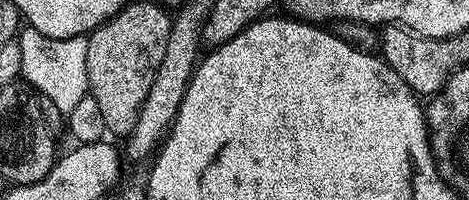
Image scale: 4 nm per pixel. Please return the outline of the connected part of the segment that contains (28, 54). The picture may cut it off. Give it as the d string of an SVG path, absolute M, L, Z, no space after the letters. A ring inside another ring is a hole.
M27 25L18 32L17 42L21 49L21 75L31 87L36 87L42 98L57 105L60 116L66 117L89 92L87 89L87 66L85 57L89 57L87 40L82 35L58 39L49 37Z

